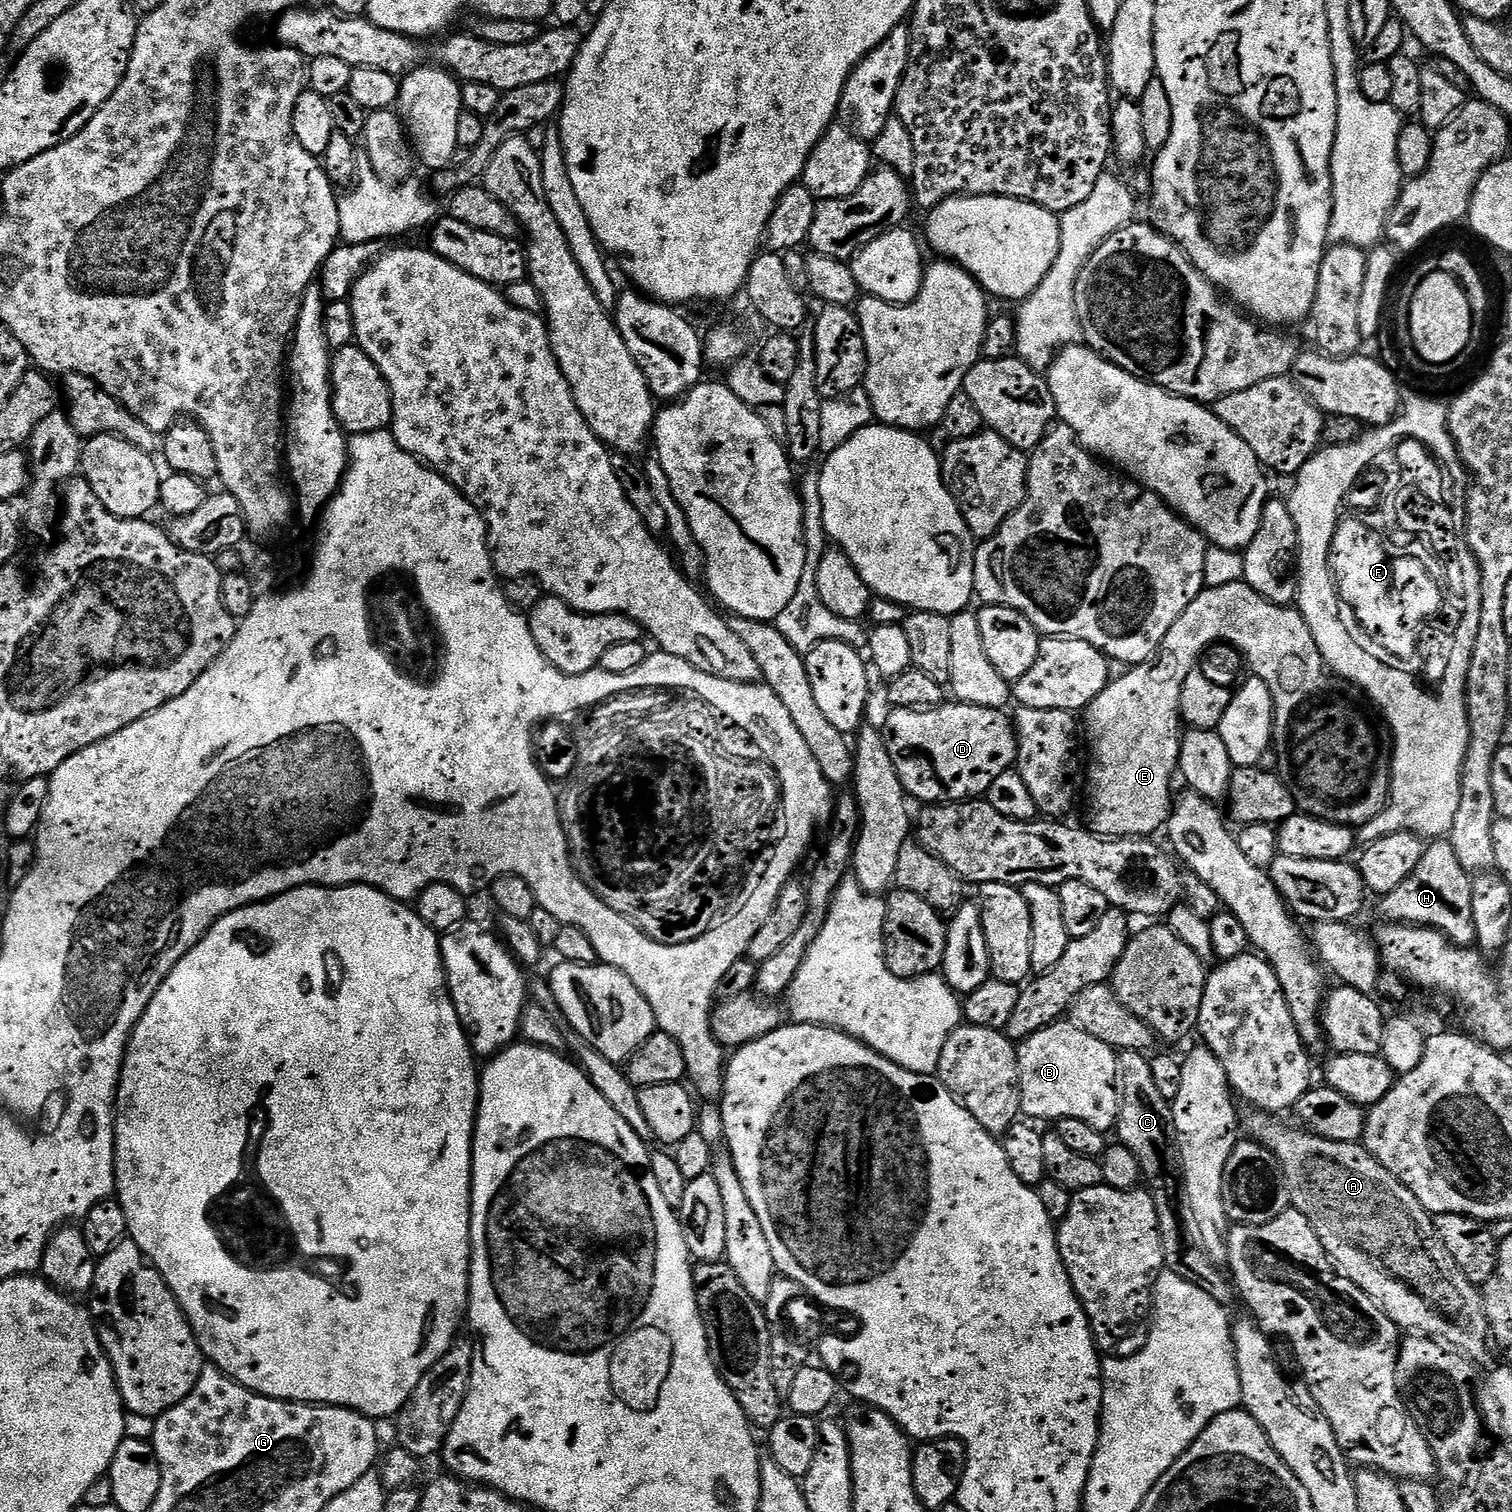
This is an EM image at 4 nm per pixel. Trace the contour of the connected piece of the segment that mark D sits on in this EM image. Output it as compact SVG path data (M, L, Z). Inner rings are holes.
M945 702L936 705L935 708L892 708L889 713L889 716L884 720L884 724L882 723L886 750L890 753L890 759L894 761L894 770L898 770L898 778L902 782L904 791L908 793L913 801L930 795L932 792L932 784L938 783L939 780L941 786L944 787L945 794L948 795L945 797L949 801L963 802L965 800L983 797L990 790L994 778L998 778L998 774L1009 771L1016 763L1016 729L1007 711L999 708L987 708L986 706L974 706L973 704Z

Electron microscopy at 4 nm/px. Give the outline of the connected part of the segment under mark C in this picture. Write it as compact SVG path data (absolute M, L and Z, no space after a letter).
M1143 1051L1120 1052L1120 1113L1114 1129L1119 1143L1125 1144L1138 1158L1143 1183L1154 1198L1154 1210L1158 1210L1158 1234L1162 1238L1164 1267L1178 1278L1186 1278L1188 1284L1198 1286L1220 1305L1231 1305L1234 1288L1229 1277L1200 1247L1194 1235L1192 1217L1188 1214L1188 1201L1182 1191L1180 1154L1176 1147L1176 1127L1169 1100L1162 1098L1150 1070L1150 1059Z

